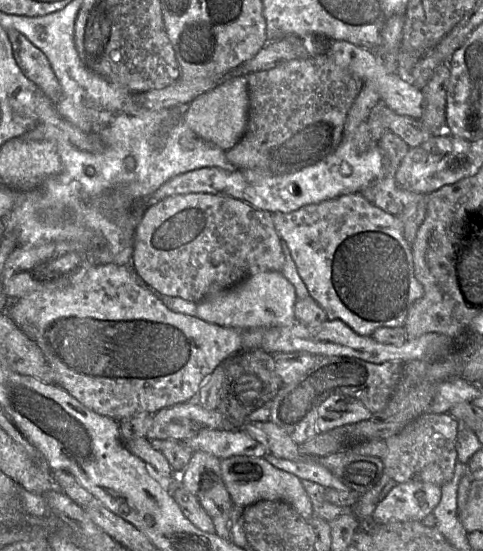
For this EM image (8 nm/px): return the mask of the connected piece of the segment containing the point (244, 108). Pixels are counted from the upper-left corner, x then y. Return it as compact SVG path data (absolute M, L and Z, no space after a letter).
M237 76L191 101L185 108L184 121L197 136L226 152L243 136L246 130L248 111L247 80L244 76Z

